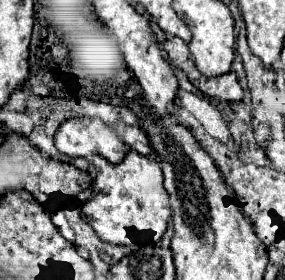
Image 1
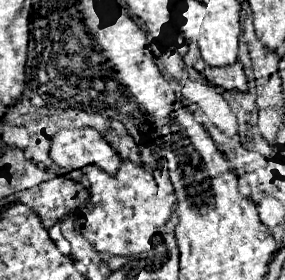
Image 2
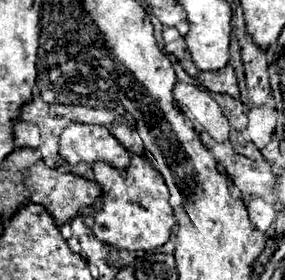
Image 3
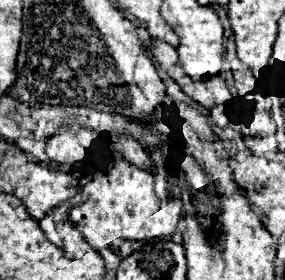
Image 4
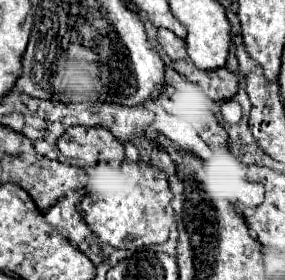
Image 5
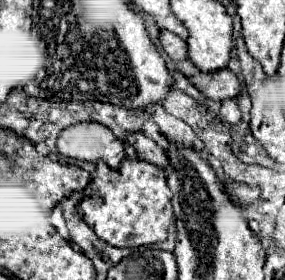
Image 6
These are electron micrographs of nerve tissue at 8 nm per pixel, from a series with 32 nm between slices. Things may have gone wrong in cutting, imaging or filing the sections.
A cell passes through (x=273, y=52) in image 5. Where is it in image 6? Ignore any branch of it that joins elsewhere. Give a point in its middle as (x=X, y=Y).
(x=265, y=3)

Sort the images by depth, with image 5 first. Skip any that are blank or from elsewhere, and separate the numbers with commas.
5, 6, 4, 1, 2, 3

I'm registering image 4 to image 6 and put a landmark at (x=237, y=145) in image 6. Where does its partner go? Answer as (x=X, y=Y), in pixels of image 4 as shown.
(x=227, y=151)

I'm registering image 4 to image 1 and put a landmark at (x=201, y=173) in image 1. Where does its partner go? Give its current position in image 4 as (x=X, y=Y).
(x=191, y=179)

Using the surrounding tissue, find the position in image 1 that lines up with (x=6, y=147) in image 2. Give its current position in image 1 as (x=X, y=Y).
(x=11, y=135)

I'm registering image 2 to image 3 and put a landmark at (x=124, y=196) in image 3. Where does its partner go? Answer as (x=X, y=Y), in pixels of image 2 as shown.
(x=114, y=198)

